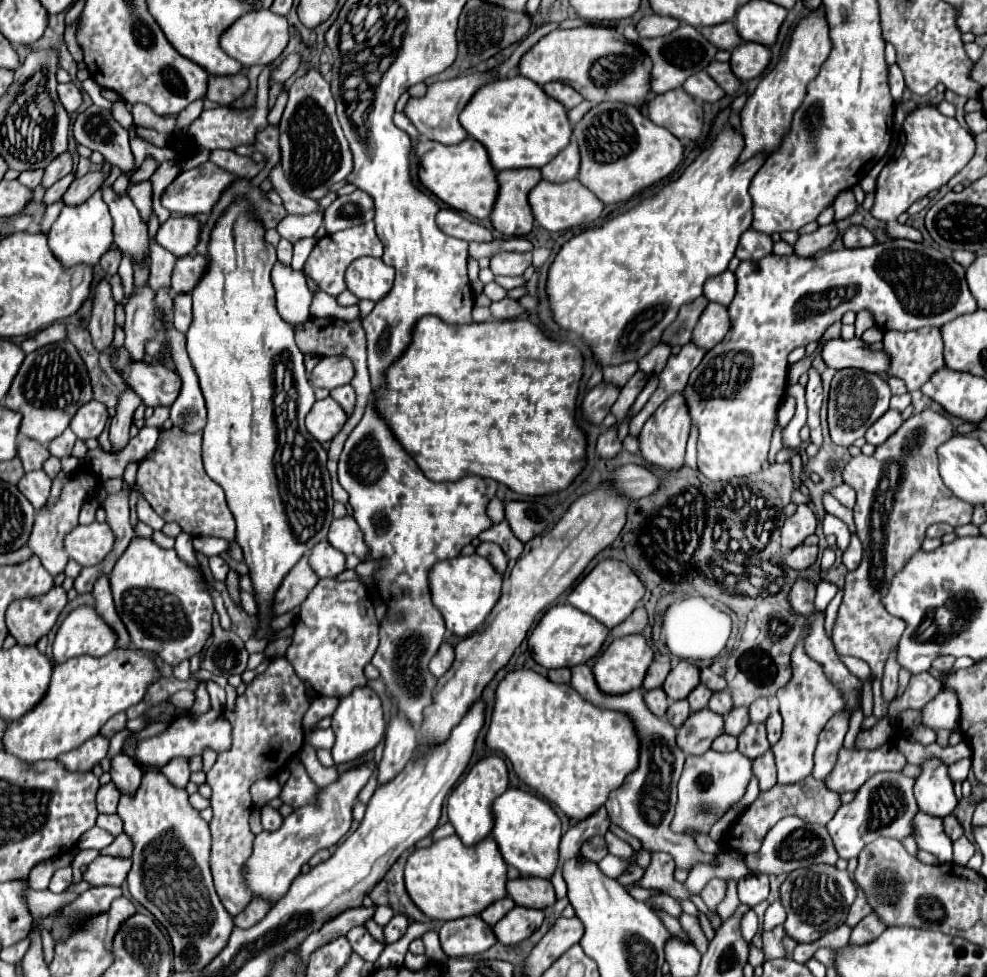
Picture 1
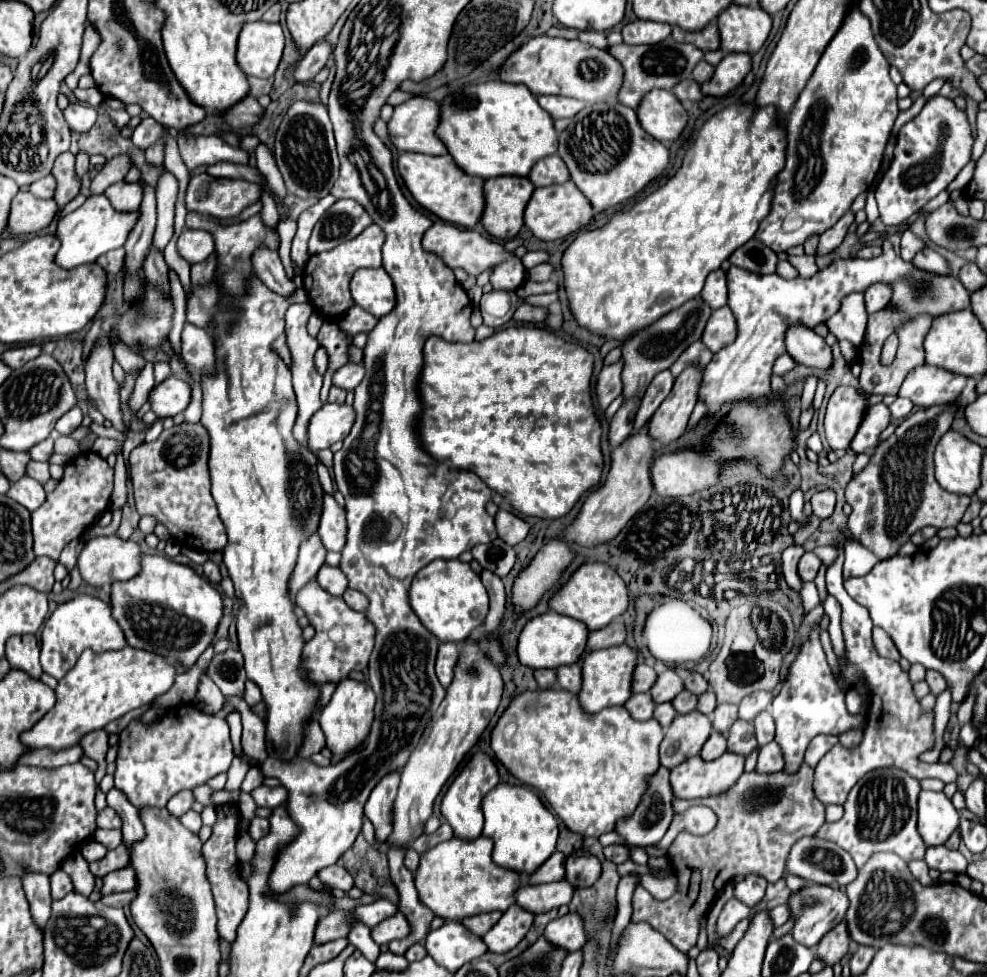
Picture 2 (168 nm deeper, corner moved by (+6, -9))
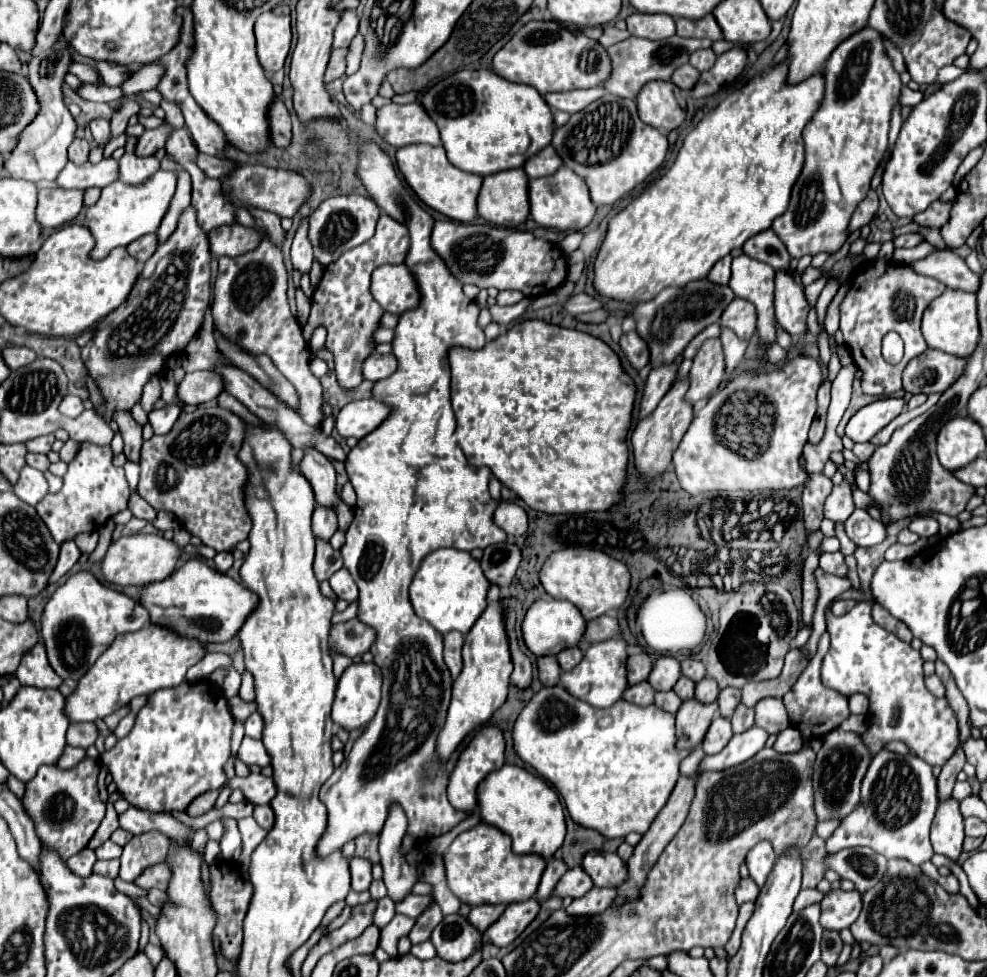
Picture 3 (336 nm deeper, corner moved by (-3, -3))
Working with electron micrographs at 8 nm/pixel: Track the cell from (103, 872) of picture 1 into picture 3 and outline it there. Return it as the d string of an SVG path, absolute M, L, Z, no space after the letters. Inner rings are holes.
M154 864L154 866L148 866L136 880L134 884L140 886L140 888L160 888L160 890L166 890L166 882L170 878L170 870L166 870L166 864Z

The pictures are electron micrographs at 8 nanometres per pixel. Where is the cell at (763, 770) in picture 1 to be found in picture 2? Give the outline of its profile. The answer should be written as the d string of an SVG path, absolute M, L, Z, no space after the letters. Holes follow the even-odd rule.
M769 742L767 746L759 748L759 760L757 760L759 772L779 772L783 766L785 758L781 756L781 748L775 742Z

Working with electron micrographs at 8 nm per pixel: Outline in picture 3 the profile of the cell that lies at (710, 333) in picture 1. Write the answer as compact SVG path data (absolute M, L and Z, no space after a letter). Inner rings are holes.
M734 298L730 306L726 306L720 324L724 328L730 328L740 340L750 340L756 332L756 310L750 302Z

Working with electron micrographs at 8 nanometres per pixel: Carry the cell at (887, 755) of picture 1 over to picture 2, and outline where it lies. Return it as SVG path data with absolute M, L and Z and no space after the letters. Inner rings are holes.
M839 550L839 558L831 568L827 568L827 590L833 594L839 604L843 606L841 614L841 630L845 640L845 654L839 658L839 676L853 688L859 682L865 682L869 688L869 710L867 710L867 726L863 732L863 740L855 748L843 748L841 744L835 744L817 764L815 768L815 796L823 804L843 804L847 800L849 790L861 780L867 772L877 768L895 766L901 770L907 770L917 780L927 778L939 778L943 782L955 782L957 770L949 764L923 764L919 760L919 754L927 752L935 744L933 736L933 722L935 714L925 712L913 694L913 684L909 680L907 670L899 666L895 660L885 660L877 654L873 640L871 640L871 618L869 612L865 612L865 606L857 604L843 588L843 552Z

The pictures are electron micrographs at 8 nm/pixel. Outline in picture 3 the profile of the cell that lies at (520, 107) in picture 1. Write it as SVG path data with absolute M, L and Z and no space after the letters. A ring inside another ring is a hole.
M460 70L436 82L420 100L440 128L448 160L472 174L488 176L522 164L552 142L554 118L550 106L528 84L506 82L492 70Z

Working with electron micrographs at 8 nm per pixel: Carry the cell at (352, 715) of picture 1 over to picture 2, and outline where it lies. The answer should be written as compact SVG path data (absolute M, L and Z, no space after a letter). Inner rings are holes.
M345 678L337 684L333 698L329 700L329 704L319 714L319 724L325 732L327 748L333 754L345 756L351 750L355 750L367 738L369 726L373 722L373 706L375 706L375 694L373 694L373 690L369 688L367 682L357 682L357 680Z

